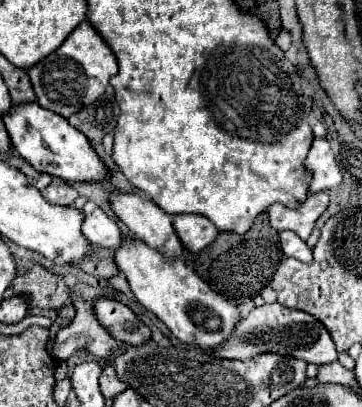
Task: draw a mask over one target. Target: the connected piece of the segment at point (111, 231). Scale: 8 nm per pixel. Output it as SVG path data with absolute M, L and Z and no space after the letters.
M95 208L93 214L89 214L83 220L81 234L97 248L111 248L111 250L115 250L121 244L121 230L119 230L119 226L101 208Z

